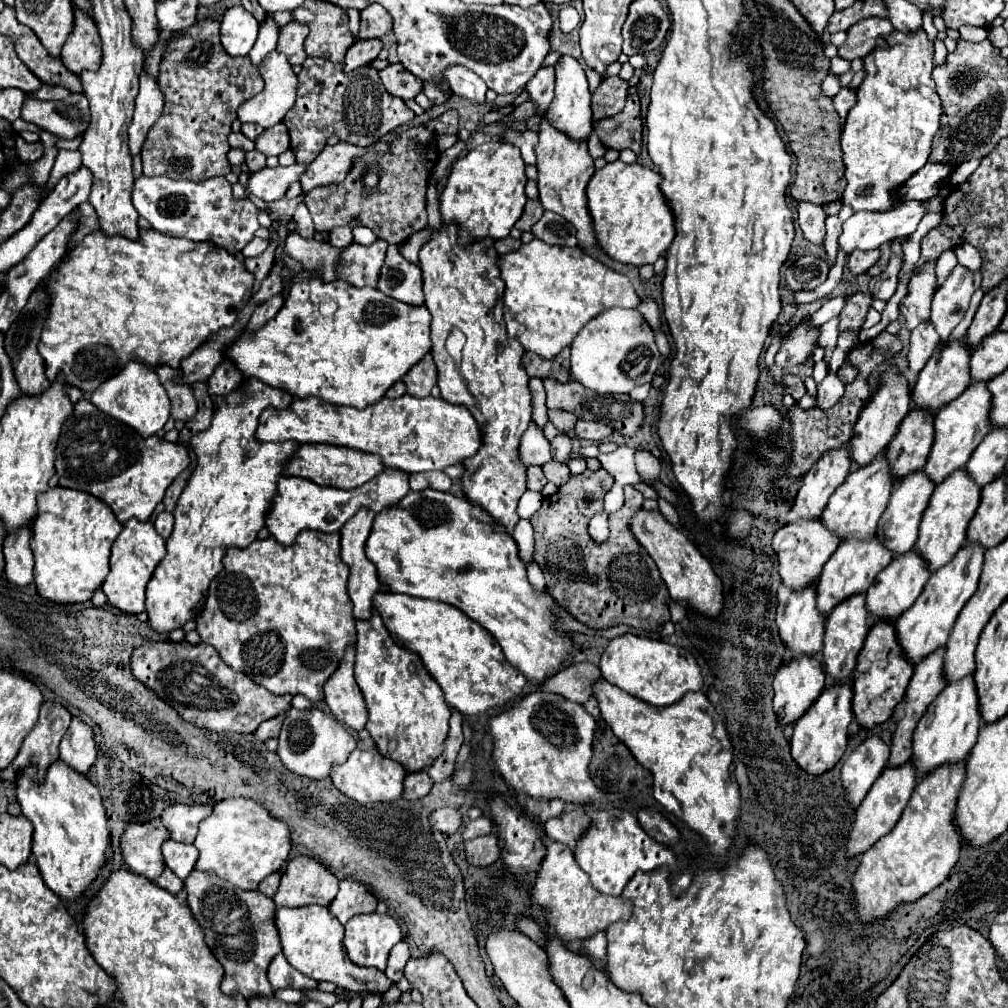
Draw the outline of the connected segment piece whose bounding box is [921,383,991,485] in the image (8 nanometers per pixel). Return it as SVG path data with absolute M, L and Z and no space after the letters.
M983 383L983 385L969 385L965 393L961 393L961 397L957 397L955 401L945 405L939 413L935 413L933 447L929 451L925 467L921 469L935 485L945 481L953 471L961 469L969 461L977 445L983 441L983 437L991 431L987 417L989 409L991 409L991 393Z

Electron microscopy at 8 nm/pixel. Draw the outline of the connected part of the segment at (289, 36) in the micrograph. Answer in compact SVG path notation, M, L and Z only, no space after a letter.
M291 21L285 27L281 27L277 51L285 53L291 65L301 65L301 61L307 59L305 49L303 49L303 41L305 41L307 33L309 33L309 27L299 21Z

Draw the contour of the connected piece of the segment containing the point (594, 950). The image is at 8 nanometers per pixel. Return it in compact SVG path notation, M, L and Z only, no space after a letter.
M601 931L601 933L593 935L593 937L589 937L589 939L583 943L583 947L585 947L585 951L587 951L589 957L599 959L599 961L605 959L605 955L607 955L607 937L605 937L605 933Z

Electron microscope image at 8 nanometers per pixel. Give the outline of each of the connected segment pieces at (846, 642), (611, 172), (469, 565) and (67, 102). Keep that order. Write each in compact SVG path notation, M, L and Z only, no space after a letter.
M853 595L841 605L837 605L825 621L825 639L823 639L823 651L821 651L821 663L825 667L825 675L831 677L835 683L849 681L855 669L857 653L861 651L861 645L869 631L869 613L865 609L865 595Z
M613 161L607 163L603 169L595 171L589 185L587 185L587 207L589 215L593 219L593 229L595 229L595 239L605 255L609 255L613 261L623 263L623 265L633 265L633 267L643 267L643 265L653 265L665 249L673 241L673 215L669 213L669 205L665 197L659 193L659 183L661 175L639 165L627 165L623 161Z
M425 489L421 493L409 491L395 505L375 515L369 539L365 543L365 555L377 567L377 577L389 587L389 593L405 593L443 601L481 623L481 627L485 627L501 645L505 659L525 673L525 677L537 687L559 671L573 647L567 633L555 629L555 617L549 611L553 605L557 605L553 597L547 593L535 593L527 581L527 571L517 557L517 545L513 537L507 535L505 529L499 529L499 525L483 509L477 509L475 505L471 507L461 497L433 489Z
M69 95L61 103L33 101L27 97L21 117L59 139L75 139L79 133L85 133L91 119L85 95Z

